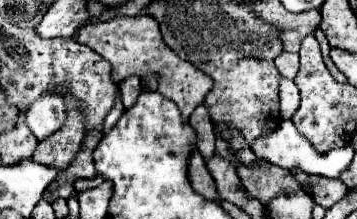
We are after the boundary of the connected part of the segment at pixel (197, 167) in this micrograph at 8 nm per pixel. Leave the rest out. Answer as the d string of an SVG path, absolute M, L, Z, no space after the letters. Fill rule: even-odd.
M193 148L193 154L189 156L189 182L193 184L193 188L197 192L201 192L201 196L209 198L209 200L217 200L217 190L215 190L215 180L211 178L211 174L205 168L205 160L203 156L199 156L197 148Z

